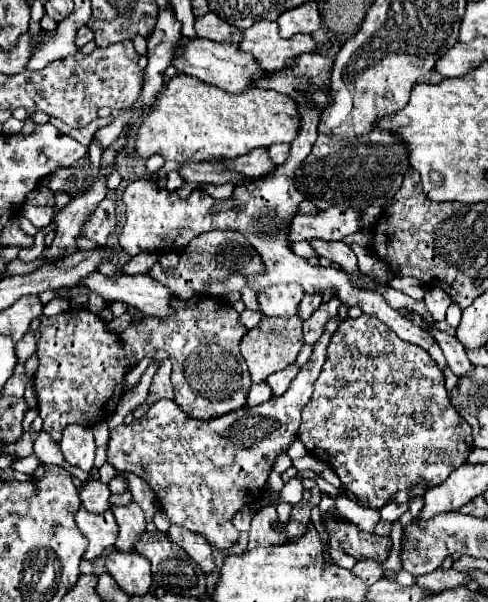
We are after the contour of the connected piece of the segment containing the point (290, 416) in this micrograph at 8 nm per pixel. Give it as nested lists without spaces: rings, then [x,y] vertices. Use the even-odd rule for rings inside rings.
[[[339,316],[325,324],[309,362],[299,370],[283,396],[255,408],[243,406],[211,422],[187,418],[173,400],[159,400],[139,420],[121,424],[111,432],[107,462],[117,470],[143,478],[155,492],[171,524],[203,534],[211,546],[221,550],[231,548],[239,540],[239,530],[231,520],[243,506],[251,506],[263,498],[275,458],[297,438],[301,410],[311,398],[313,382],[321,374],[327,346],[339,324]]]

